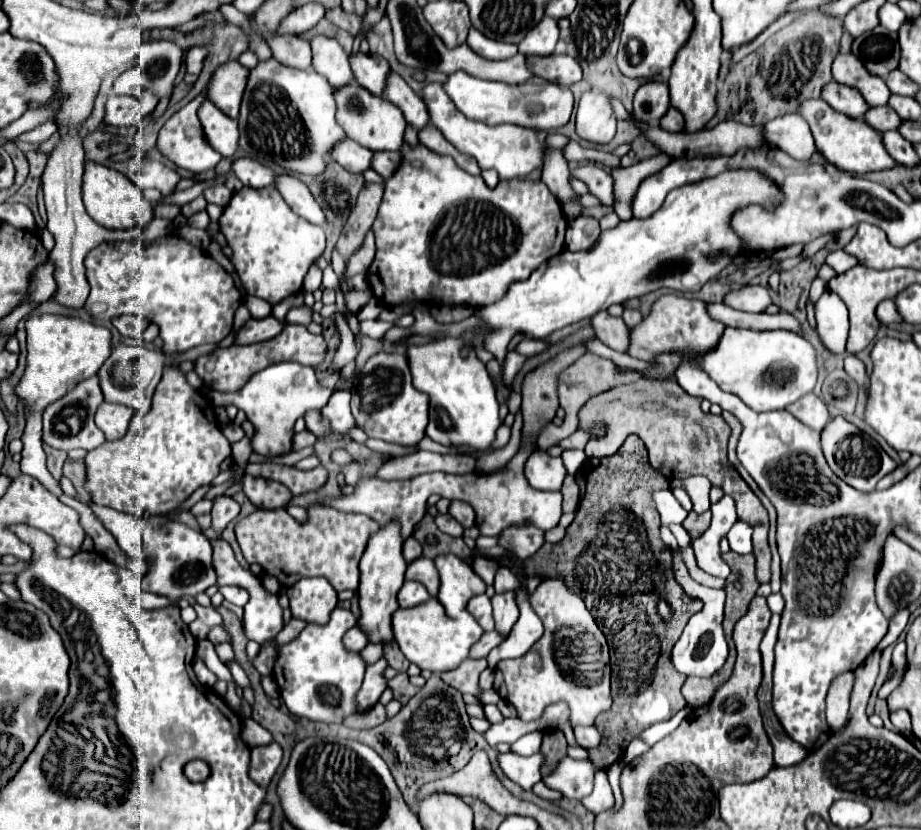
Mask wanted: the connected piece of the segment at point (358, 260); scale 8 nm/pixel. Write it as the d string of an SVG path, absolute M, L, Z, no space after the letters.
M369 231L361 243L361 247L347 259L347 265L345 265L345 275L343 279L349 281L349 277L357 275L359 271L365 271L371 261L373 261L373 255L375 255L375 239L373 239L373 233Z

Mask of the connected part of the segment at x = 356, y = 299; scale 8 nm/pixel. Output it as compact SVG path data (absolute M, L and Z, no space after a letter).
M349 289L349 291L343 291L343 297L345 297L345 303L347 303L347 311L351 315L357 315L361 307L365 307L371 299L369 293L361 291L361 289Z

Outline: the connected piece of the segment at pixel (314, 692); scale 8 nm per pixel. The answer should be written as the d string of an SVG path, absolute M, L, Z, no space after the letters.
M337 607L327 625L307 625L295 641L277 647L273 679L291 715L323 723L341 723L355 711L355 695L363 683L365 663L359 653L347 653L341 641L355 623L357 619L349 609Z

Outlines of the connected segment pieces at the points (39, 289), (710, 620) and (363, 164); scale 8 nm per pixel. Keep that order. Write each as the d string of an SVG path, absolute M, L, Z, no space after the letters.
M49 261L47 265L43 265L43 269L39 269L39 273L35 273L35 289L31 289L31 297L27 297L27 301L47 301L51 299L51 295L57 289L57 283L53 279L53 263Z
M661 527L661 539L673 549L673 569L675 569L675 579L683 585L685 593L687 595L695 595L699 597L705 605L703 609L689 619L683 635L679 637L679 641L675 643L673 647L673 653L671 653L671 659L673 659L673 665L675 669L679 669L679 673L683 675L695 675L695 677L711 677L715 671L719 671L727 659L727 641L725 641L725 635L723 635L723 627L721 627L721 621L723 621L723 601L725 601L725 593L723 589L709 589L709 587L703 587L703 585L695 585L695 581L691 581L691 577L687 577L687 569L683 565L683 561L679 559L679 553L677 553L677 541L673 537L673 533L669 531L669 527Z
M353 139L339 141L339 145L335 145L335 149L331 149L331 153L329 153L329 157L333 161L337 161L343 169L347 169L351 173L363 173L365 169L369 169L371 155L373 153L369 149L355 143Z

